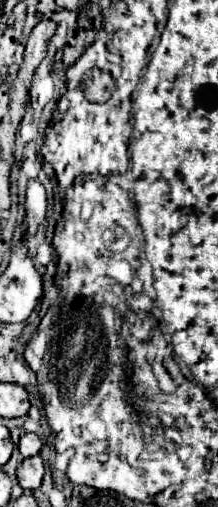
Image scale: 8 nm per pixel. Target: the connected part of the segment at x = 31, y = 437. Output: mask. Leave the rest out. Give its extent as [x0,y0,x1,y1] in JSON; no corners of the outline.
[19,434,41,458]

